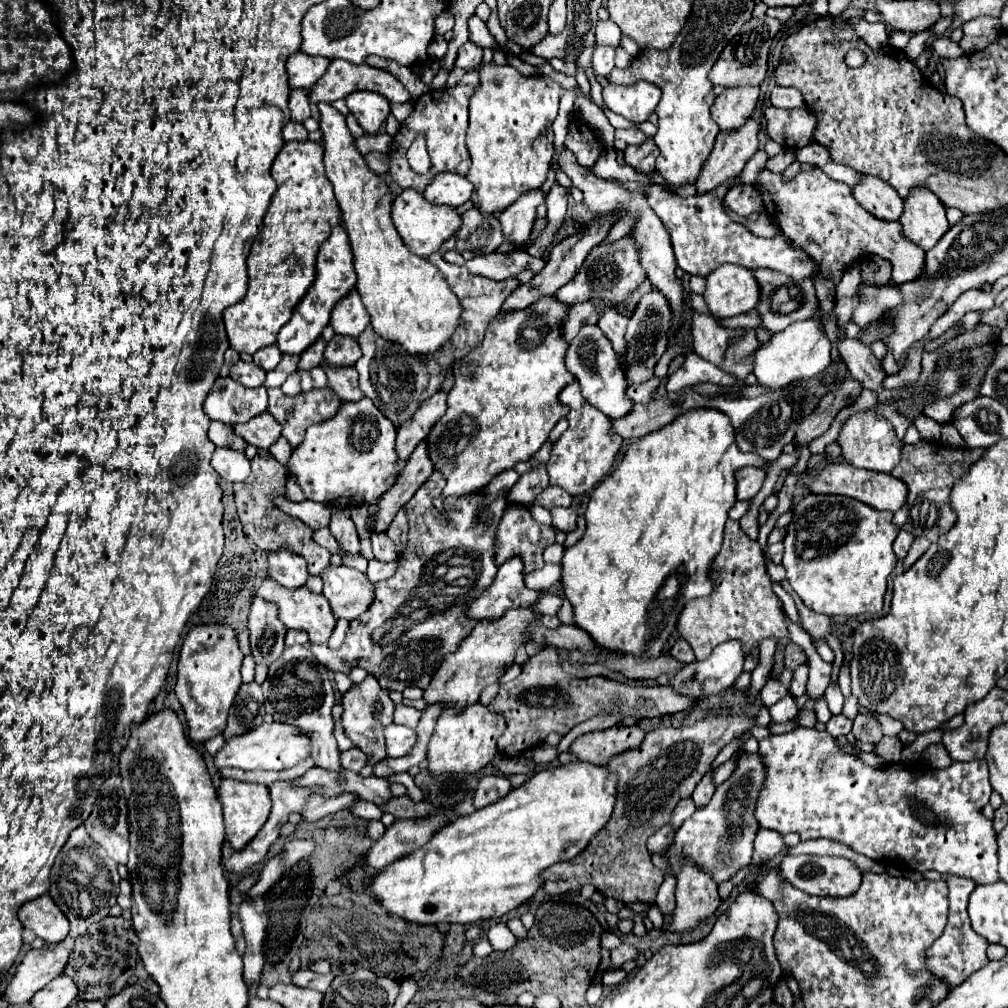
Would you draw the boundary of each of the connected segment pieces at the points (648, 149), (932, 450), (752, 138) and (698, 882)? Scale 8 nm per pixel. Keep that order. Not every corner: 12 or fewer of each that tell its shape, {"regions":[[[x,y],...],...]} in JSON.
{"regions":[[[656,142],[628,146],[624,160],[644,174],[654,172]],[[920,440],[892,470],[908,486],[894,524],[936,542],[954,482],[982,450]],[[760,124],[720,132],[696,180],[698,194],[742,172]],[[684,858],[672,930],[688,930],[720,906],[718,884]]]}

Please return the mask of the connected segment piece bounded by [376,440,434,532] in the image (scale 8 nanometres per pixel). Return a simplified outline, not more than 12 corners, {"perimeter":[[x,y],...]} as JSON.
{"perimeter":[[426,440],[379,499],[376,532],[388,530],[432,472]]}

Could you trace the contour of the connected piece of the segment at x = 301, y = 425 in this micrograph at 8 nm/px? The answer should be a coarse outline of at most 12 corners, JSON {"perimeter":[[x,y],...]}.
{"perimeter":[[312,388],[286,396],[268,390],[268,412],[292,446],[308,426],[334,416],[340,396]]}

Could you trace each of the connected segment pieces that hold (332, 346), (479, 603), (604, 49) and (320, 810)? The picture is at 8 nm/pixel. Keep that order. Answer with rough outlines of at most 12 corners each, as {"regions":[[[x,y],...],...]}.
{"regions":[[[336,334],[324,350],[330,366],[352,366],[362,356],[356,338]],[[513,557],[468,608],[468,618],[500,618],[532,604],[523,562]],[[596,46],[594,72],[608,76],[614,68],[614,46]],[[354,792],[336,798],[314,798],[306,804],[302,820],[320,818],[350,806]]]}

